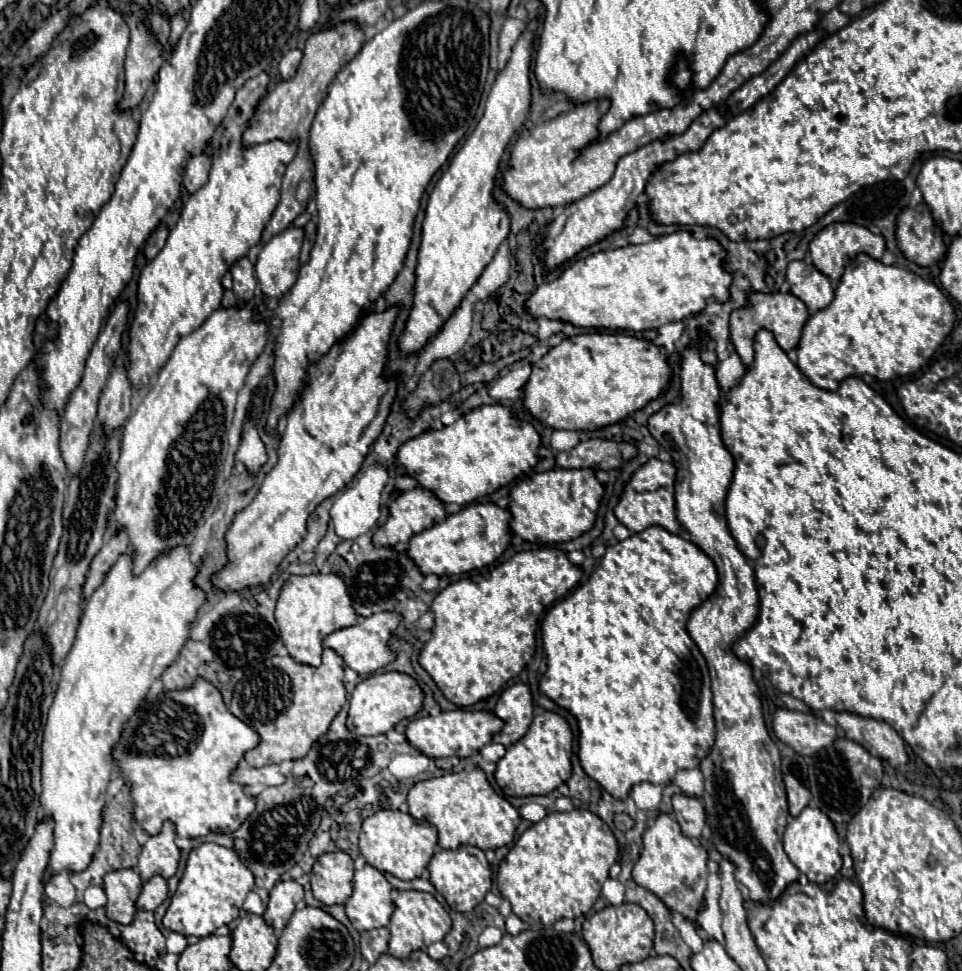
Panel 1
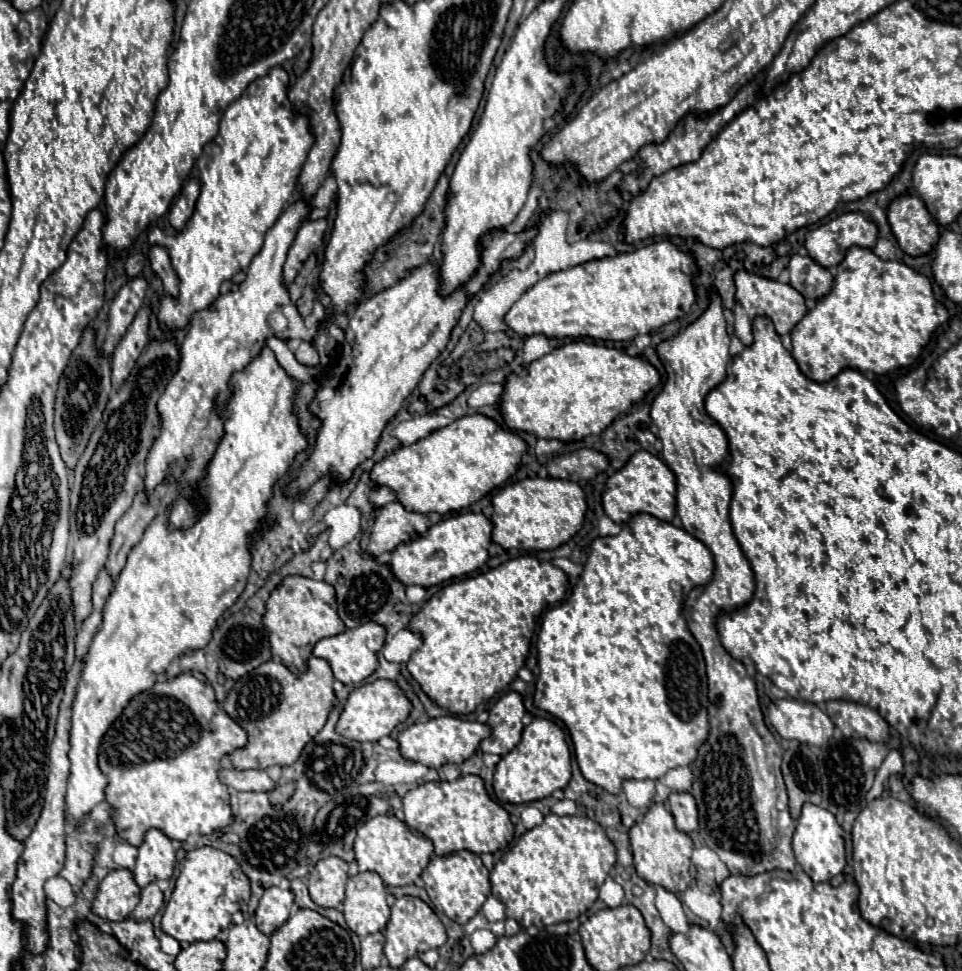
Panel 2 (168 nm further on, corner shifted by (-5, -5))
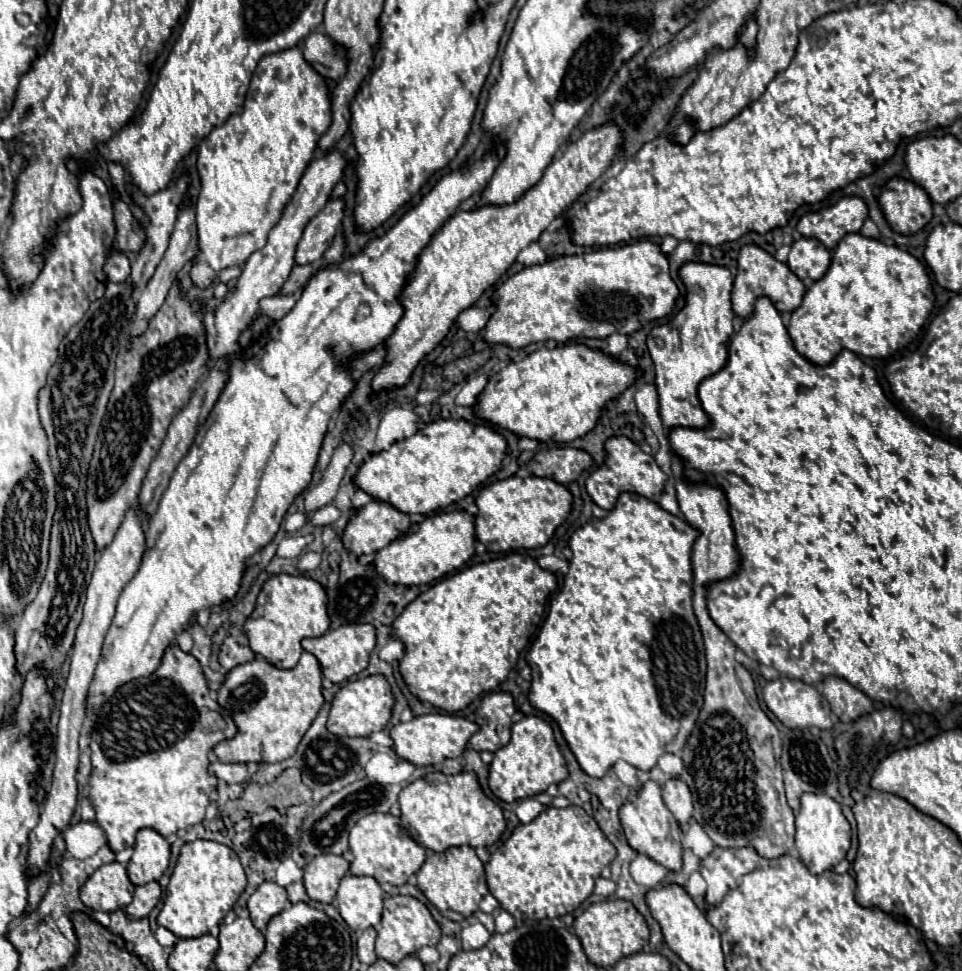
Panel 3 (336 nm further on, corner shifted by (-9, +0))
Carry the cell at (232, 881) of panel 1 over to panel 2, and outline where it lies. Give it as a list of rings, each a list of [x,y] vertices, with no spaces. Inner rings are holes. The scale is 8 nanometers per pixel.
[[[200,847],[188,851],[172,899],[162,915],[162,931],[180,943],[212,941],[220,931],[232,925],[232,915],[240,905],[250,901],[250,879],[242,873],[236,859],[214,847]]]

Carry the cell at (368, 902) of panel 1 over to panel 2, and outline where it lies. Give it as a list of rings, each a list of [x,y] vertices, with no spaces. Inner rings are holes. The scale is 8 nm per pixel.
[[[358,873],[348,879],[344,917],[348,927],[358,935],[372,935],[386,929],[390,919],[388,893],[378,873]]]

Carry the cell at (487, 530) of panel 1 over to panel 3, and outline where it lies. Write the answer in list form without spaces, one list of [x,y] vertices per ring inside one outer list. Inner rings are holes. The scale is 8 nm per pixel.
[[[454,510],[454,512],[438,512],[426,516],[420,524],[400,536],[398,540],[390,542],[386,548],[374,554],[374,570],[380,574],[388,584],[404,584],[404,586],[418,586],[430,584],[434,580],[444,578],[446,574],[458,570],[472,554],[474,554],[474,524],[470,524],[474,516]]]

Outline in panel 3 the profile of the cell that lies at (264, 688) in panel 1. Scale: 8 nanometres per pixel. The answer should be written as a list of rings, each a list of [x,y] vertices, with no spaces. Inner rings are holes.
[[[302,652],[298,664],[290,670],[280,670],[256,655],[252,662],[234,666],[220,690],[218,704],[232,716],[238,732],[230,740],[214,746],[220,762],[280,762],[296,752],[306,728],[310,728],[318,708],[322,708],[322,668],[310,652]]]

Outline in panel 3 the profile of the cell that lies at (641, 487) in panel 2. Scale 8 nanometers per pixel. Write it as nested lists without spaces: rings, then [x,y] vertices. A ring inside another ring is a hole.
[[[626,436],[608,438],[604,444],[604,452],[606,452],[604,462],[586,478],[586,490],[600,508],[604,510],[610,508],[610,504],[614,504],[614,500],[618,498],[618,492],[638,492],[640,496],[646,496],[648,500],[654,502],[660,498],[668,476],[658,468],[650,454],[644,454],[640,446],[636,446]]]

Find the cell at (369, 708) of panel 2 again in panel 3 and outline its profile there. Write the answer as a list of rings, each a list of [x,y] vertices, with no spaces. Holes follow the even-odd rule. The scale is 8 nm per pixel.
[[[382,674],[358,678],[348,682],[334,694],[326,728],[336,736],[370,736],[372,732],[378,732],[388,724],[392,716],[392,706],[394,696]]]

